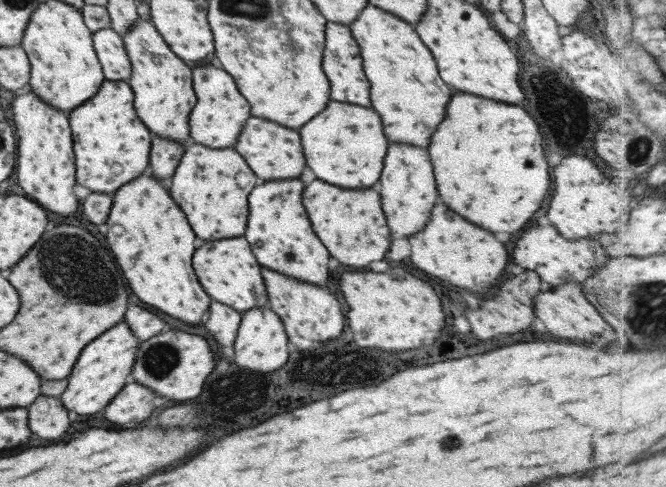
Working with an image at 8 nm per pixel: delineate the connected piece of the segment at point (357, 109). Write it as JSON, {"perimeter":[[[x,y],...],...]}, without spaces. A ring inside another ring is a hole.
{"perimeter":[[[329,100],[321,114],[299,128],[299,136],[307,168],[311,168],[317,180],[347,190],[369,188],[377,182],[387,152],[387,140],[381,134],[379,116],[371,108]]]}

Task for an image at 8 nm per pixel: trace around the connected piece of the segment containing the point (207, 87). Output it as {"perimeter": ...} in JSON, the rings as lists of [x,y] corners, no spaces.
{"perimeter":[[[213,66],[192,68],[192,89],[196,103],[191,108],[187,120],[191,143],[209,148],[229,148],[235,144],[245,120],[249,118],[247,100],[235,90],[235,84],[227,72]]]}

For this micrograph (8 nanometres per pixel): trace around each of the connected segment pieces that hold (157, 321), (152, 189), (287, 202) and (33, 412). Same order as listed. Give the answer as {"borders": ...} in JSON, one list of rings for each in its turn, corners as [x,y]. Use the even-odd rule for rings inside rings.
{"borders":[[[[139,306],[127,308],[122,320],[129,326],[131,335],[135,336],[139,343],[147,340],[147,338],[151,338],[151,336],[167,332],[171,328],[157,314],[155,315],[147,310],[143,310]]],[[[139,176],[131,180],[129,184],[121,186],[113,194],[113,204],[111,212],[107,216],[107,246],[113,254],[113,260],[117,262],[119,270],[123,272],[129,290],[149,308],[163,312],[179,322],[185,322],[189,326],[201,322],[201,316],[208,310],[211,299],[209,295],[203,292],[198,280],[195,280],[195,274],[191,270],[191,254],[195,250],[193,246],[193,232],[181,214],[177,206],[173,206],[173,198],[169,196],[167,189],[164,189],[161,182],[149,178],[149,176]]],[[[297,178],[267,181],[252,188],[247,198],[247,228],[243,238],[247,240],[257,264],[263,268],[295,278],[299,282],[325,286],[329,274],[329,254],[311,232],[309,220],[299,198],[301,188],[303,184]]],[[[37,396],[35,402],[27,408],[27,424],[33,434],[37,434],[43,440],[59,440],[67,426],[67,412],[61,406],[57,398],[49,396]]]]}

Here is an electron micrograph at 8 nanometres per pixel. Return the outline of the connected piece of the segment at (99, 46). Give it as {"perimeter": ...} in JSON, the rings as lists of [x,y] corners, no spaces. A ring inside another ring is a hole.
{"perimeter":[[[111,28],[91,33],[93,50],[98,58],[104,80],[127,81],[131,71],[121,37]]]}

